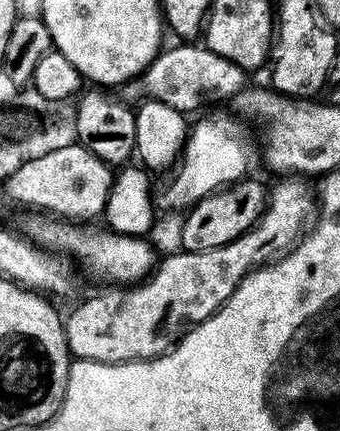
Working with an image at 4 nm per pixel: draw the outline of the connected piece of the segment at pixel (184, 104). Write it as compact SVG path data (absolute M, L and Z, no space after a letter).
M203 44L179 45L183 46L175 46L172 50L164 49L138 75L137 83L144 90L144 95L163 102L171 109L188 112L187 110L197 109L210 94L231 96L244 85L245 71L235 62L214 54Z

